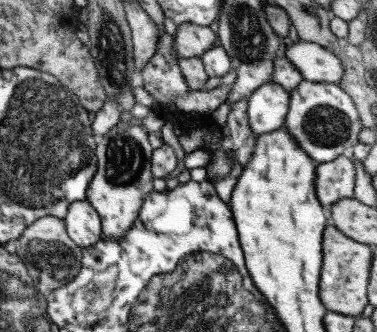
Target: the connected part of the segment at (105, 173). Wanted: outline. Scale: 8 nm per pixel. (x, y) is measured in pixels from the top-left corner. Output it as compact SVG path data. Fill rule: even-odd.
M118 123L95 141L96 172L85 191L85 201L96 211L102 238L117 242L136 220L144 195L152 192L151 146L147 134L138 125Z

